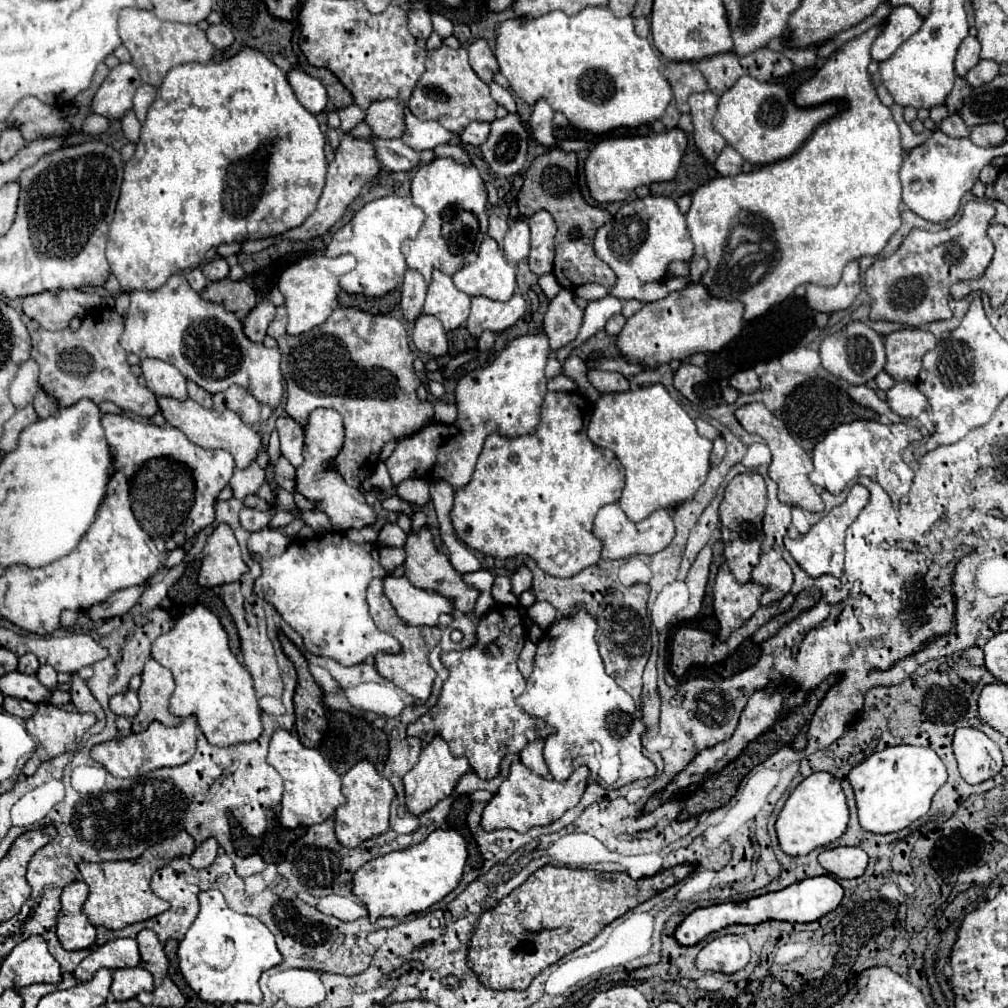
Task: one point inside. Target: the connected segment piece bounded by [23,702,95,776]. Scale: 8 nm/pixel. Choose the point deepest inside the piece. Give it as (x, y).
(56, 731)

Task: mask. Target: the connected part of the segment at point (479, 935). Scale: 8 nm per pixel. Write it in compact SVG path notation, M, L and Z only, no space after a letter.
M681 864L669 870L663 870L651 878L631 880L627 874L599 874L593 870L583 868L569 868L569 866L543 866L535 874L531 874L523 886L515 888L511 894L507 894L495 908L487 910L479 922L475 924L471 942L469 942L469 954L467 964L469 968L479 976L479 980L489 988L515 988L525 990L531 980L547 966L555 964L565 954L577 950L579 946L593 940L609 922L623 916L627 910L635 908L637 904L653 898L661 890L677 884L679 880L687 878L695 868L691 864Z

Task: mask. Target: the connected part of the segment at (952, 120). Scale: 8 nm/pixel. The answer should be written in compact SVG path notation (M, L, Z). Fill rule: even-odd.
M949 114L939 124L939 130L943 130L947 136L953 136L953 138L963 138L969 134L969 126L963 122L963 118L959 114Z

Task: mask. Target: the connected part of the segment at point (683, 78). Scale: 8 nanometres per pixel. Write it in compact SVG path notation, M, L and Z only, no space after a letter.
M669 62L663 64L661 68L663 76L669 80L673 94L675 94L675 106L681 114L689 114L689 104L687 98L695 92L705 92L707 90L707 82L703 78L703 74L697 70L695 64L687 64L687 62Z

